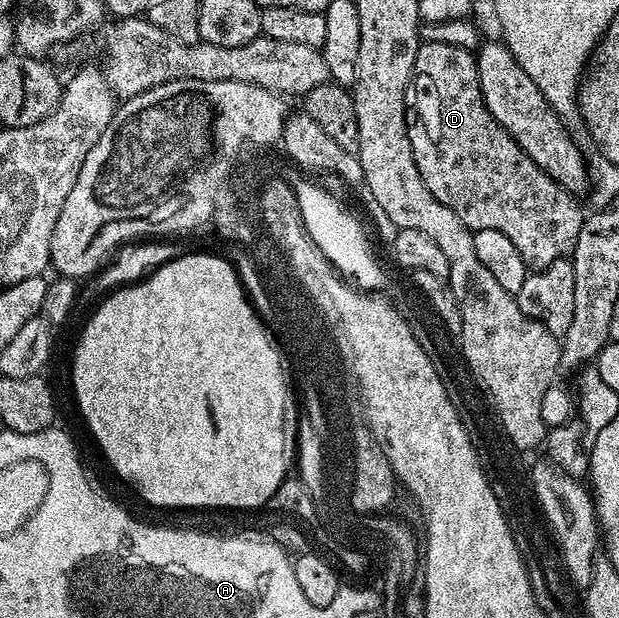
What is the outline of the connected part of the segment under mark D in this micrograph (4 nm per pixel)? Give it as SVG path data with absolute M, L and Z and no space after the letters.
M430 41L428 43L421 43L418 54L414 58L410 92L411 95L416 95L416 116L414 112L410 120L408 136L412 139L414 162L418 166L418 174L422 174L422 182L426 182L426 190L430 190L430 194L434 194L434 198L438 198L438 202L442 202L442 206L454 210L454 214L458 214L460 221L472 229L473 232L477 232L478 230L498 230L502 234L506 234L506 238L510 238L510 242L514 242L518 254L522 254L522 262L526 262L526 266L531 271L541 272L546 266L550 266L550 262L558 262L559 260L571 257L574 246L578 242L578 234L584 225L586 212L580 209L580 204L576 201L579 199L573 193L565 190L558 182L554 182L549 178L520 149L518 142L514 142L514 138L510 138L510 134L495 120L490 114L490 110L486 110L484 99L482 98L482 90L480 89L475 55L466 49L459 49L458 46L443 45L442 42Z

